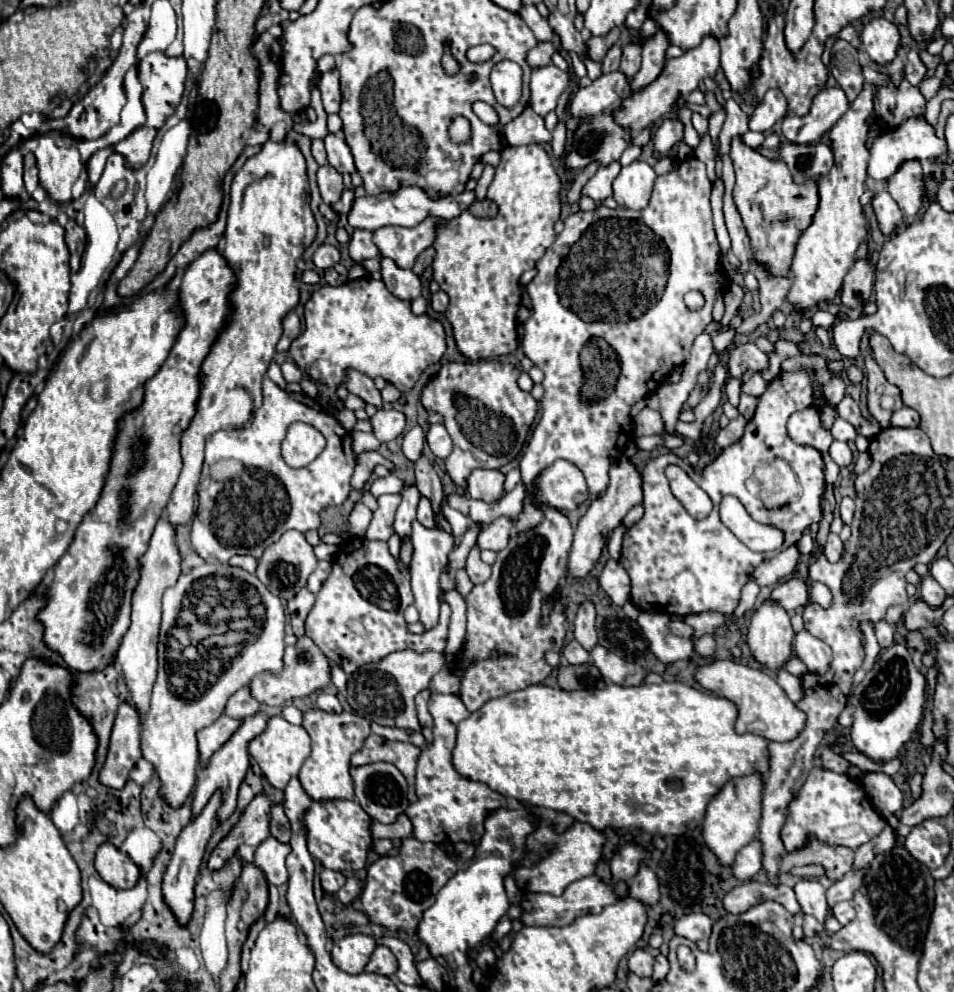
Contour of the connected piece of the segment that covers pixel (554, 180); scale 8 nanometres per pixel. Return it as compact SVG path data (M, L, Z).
M540 143L524 147L506 147L500 151L502 159L496 167L496 177L488 188L488 194L498 196L498 215L490 219L474 217L470 211L462 211L446 227L438 229L438 239L434 243L436 257L432 263L434 279L440 289L450 297L450 307L446 317L452 323L454 339L458 351L470 361L476 359L494 359L500 355L514 353L518 349L516 333L516 313L520 307L520 275L536 265L544 251L554 243L554 221L560 217L560 179L546 149Z

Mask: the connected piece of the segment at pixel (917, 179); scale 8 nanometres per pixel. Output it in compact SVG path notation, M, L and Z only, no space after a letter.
M918 159L902 163L902 167L898 167L898 171L890 179L886 179L886 183L888 183L888 193L900 205L900 211L906 217L914 217L924 201L922 193L924 173Z

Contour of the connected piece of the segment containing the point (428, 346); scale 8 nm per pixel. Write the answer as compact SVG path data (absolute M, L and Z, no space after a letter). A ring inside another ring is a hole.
M362 277L336 287L324 285L304 305L306 329L294 339L290 355L310 379L330 387L338 387L344 381L344 369L352 367L372 379L384 377L406 393L430 365L440 363L446 351L444 325L428 313L414 315L410 305L390 295L382 279Z

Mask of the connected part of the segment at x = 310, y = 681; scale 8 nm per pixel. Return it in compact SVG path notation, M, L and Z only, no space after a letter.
M300 637L296 645L286 647L284 653L284 669L280 675L256 675L250 683L250 693L254 695L254 699L258 699L258 703L262 705L274 705L274 707L282 707L288 701L296 699L296 697L308 697L310 693L324 689L330 683L330 665L326 655L318 649L318 645L310 639L310 637Z

